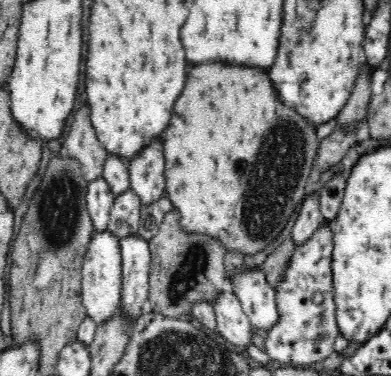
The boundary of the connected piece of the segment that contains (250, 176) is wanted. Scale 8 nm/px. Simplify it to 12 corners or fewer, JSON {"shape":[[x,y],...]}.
{"shape":[[194,68],[164,132],[181,232],[256,256],[320,140],[268,76]]}

